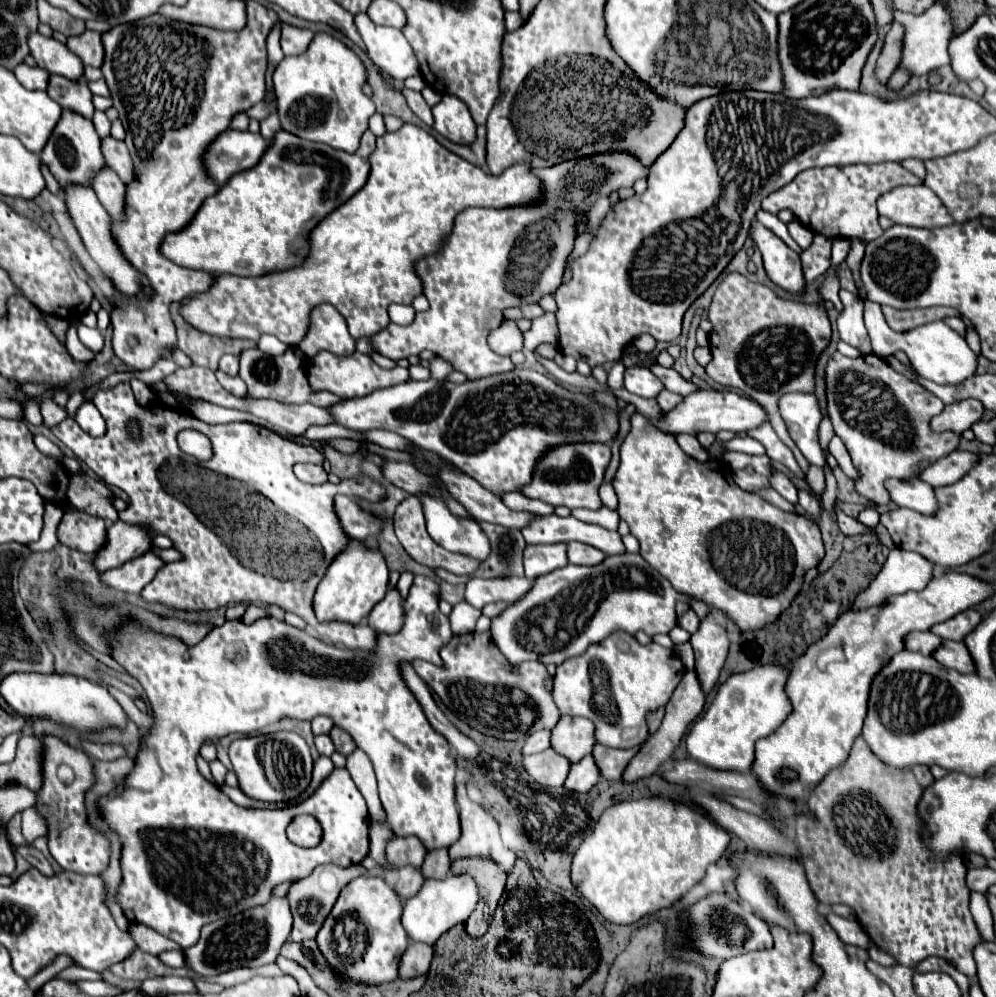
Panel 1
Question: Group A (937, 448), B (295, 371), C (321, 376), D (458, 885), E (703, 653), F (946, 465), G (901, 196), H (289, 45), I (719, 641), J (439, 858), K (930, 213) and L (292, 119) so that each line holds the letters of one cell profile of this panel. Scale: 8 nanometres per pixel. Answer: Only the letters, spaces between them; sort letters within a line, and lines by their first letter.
A
B
C
D
E I
F
G K
H
J
L

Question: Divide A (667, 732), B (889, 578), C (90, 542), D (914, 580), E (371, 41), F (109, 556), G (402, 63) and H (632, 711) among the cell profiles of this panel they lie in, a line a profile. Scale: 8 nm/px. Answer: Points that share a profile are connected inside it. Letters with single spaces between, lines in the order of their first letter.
A
B D
C
E G
F
H

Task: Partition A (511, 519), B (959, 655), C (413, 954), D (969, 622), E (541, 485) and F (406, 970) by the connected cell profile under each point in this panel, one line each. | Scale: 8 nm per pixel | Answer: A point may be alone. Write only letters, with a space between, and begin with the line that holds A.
A
B
C F
D
E

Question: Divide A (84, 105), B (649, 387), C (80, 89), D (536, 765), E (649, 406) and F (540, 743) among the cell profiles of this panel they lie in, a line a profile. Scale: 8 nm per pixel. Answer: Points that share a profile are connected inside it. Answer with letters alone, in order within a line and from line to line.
A C
B
D
E
F

